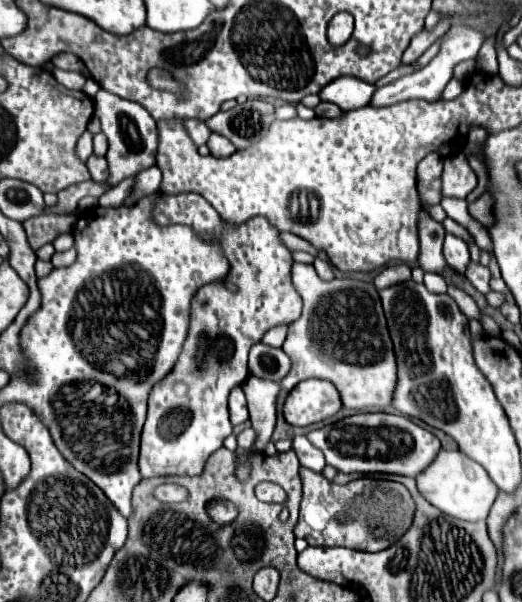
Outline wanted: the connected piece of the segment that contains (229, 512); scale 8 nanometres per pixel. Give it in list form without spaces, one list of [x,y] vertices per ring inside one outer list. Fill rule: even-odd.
[[[214,501],[212,509],[208,505],[208,515],[212,517],[212,521],[216,521],[218,525],[228,525],[236,519],[238,515],[238,507],[230,501]]]

